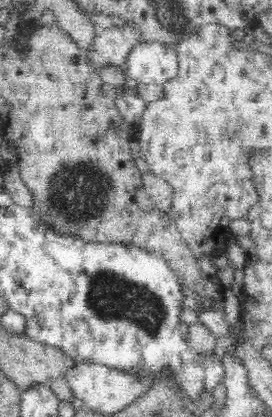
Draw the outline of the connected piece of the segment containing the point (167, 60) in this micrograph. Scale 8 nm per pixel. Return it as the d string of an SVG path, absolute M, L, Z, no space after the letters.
M145 38L128 52L124 68L135 83L163 84L176 75L177 55L169 43Z

